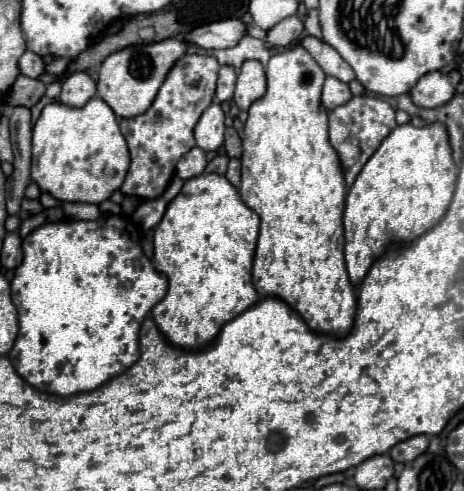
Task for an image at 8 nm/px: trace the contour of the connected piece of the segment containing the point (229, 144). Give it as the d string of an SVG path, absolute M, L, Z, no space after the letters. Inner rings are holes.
M227 128L227 132L225 132L225 152L229 158L241 156L241 138L235 128Z

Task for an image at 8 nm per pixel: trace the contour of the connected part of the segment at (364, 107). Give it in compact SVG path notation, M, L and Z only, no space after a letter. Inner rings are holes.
M353 96L347 104L329 112L329 140L339 152L347 186L351 186L363 164L377 150L377 144L395 128L395 110L377 96Z

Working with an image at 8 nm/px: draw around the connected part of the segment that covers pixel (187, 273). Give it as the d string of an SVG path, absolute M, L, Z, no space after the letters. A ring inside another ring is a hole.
M221 174L189 178L183 190L167 204L155 228L153 264L167 274L169 288L151 312L173 346L189 350L207 346L227 320L237 318L259 300L251 280L257 236L259 216Z

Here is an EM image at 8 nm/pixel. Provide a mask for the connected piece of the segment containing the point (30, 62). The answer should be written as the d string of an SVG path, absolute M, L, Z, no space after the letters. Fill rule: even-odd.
M27 50L21 58L19 58L19 72L29 76L29 78L39 78L39 74L45 72L45 64L41 60L41 56L37 56L35 52Z

